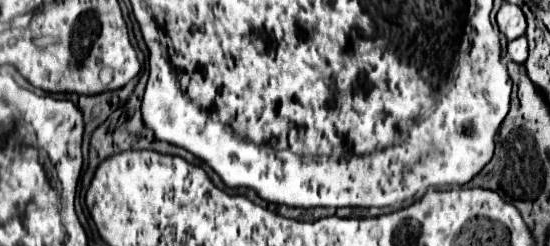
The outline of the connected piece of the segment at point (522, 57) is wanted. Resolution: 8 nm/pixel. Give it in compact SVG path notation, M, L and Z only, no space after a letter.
M519 36L519 40L511 40L507 44L507 54L517 64L523 64L527 60L527 36Z

